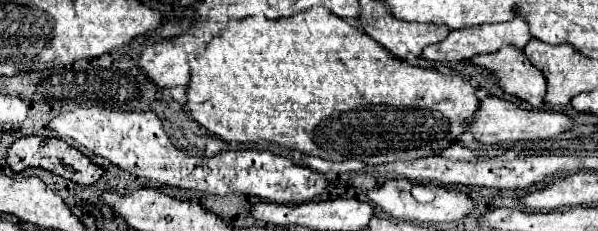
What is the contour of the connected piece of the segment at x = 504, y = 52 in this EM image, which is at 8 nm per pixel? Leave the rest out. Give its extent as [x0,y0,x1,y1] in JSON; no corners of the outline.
[473,46,547,108]

